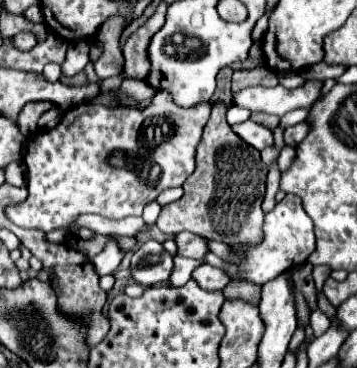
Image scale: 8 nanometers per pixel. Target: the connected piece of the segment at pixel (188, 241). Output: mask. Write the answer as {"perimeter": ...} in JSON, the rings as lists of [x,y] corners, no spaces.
{"perimeter":[[[187,231],[177,233],[175,241],[179,245],[179,255],[183,255],[183,257],[203,259],[209,253],[209,241],[195,233],[187,233]]]}

